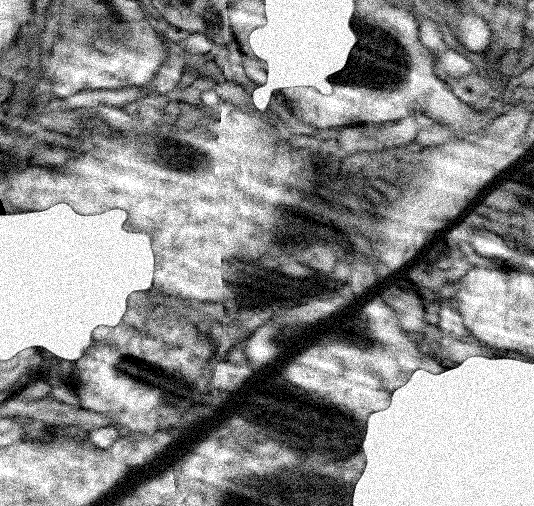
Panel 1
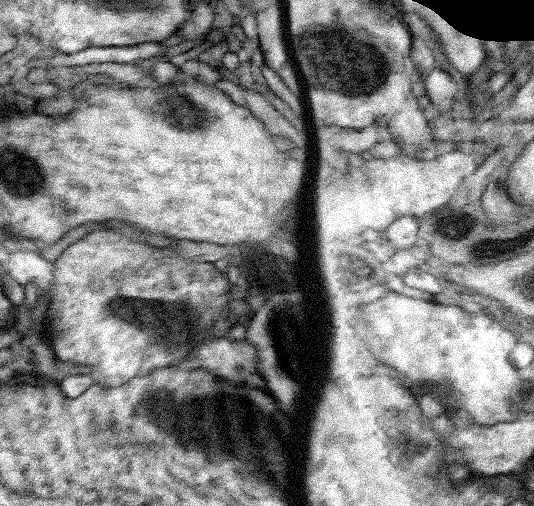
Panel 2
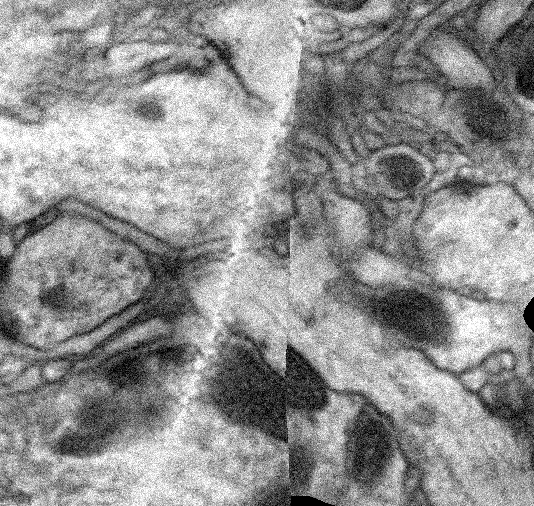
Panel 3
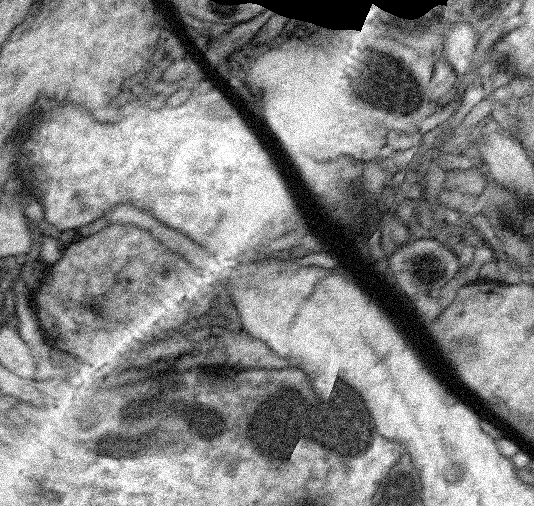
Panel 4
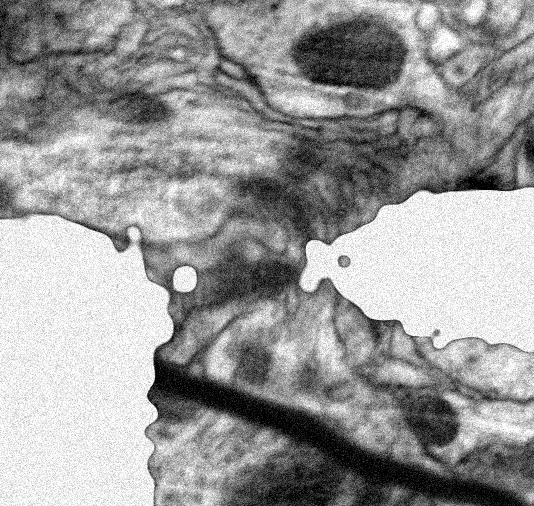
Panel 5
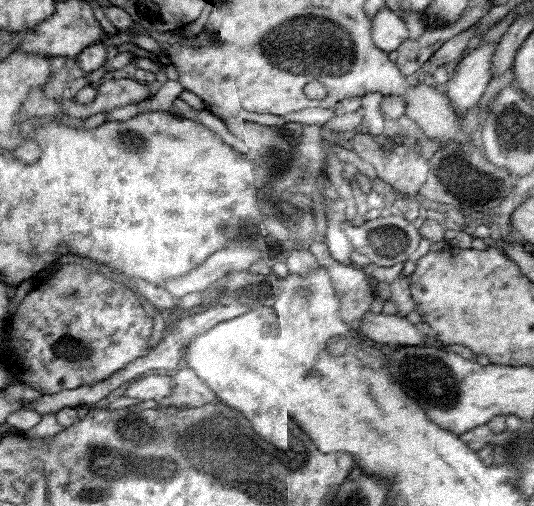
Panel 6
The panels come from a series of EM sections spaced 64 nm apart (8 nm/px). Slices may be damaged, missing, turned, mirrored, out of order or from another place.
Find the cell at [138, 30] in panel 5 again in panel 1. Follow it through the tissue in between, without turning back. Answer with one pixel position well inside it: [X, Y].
[167, 78]

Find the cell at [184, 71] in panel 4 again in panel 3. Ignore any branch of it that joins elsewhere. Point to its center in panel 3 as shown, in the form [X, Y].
[94, 67]

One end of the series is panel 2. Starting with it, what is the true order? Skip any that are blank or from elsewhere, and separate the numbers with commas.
2, 1, 5, 6, 3, 4

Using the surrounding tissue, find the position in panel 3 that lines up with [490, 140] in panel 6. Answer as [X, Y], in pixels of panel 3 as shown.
[510, 80]

